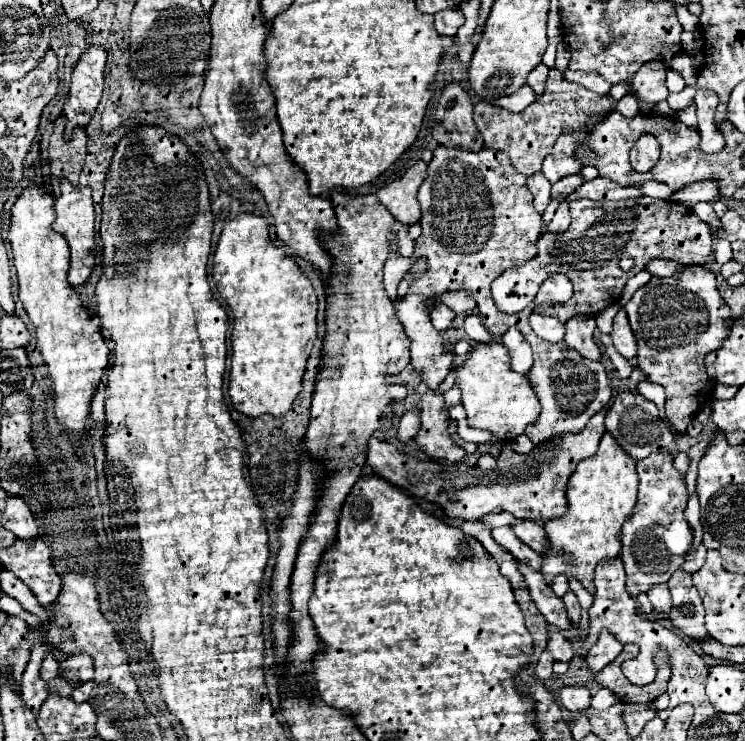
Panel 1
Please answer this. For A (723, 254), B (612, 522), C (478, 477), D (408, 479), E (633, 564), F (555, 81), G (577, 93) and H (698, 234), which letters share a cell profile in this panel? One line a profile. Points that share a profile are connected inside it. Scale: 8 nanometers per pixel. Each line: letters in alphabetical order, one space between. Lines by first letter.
A
B
C D
E
F G
H

